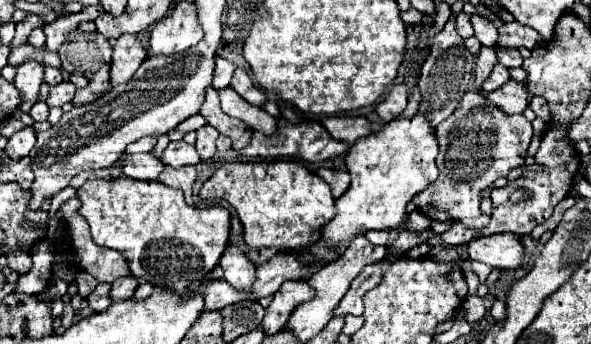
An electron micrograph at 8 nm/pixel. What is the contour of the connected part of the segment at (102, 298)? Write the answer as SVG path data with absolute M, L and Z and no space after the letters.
M98 284L98 286L94 288L94 292L86 298L88 308L94 310L94 312L104 312L104 310L110 306L110 296L108 296L108 292L110 292L110 284Z

